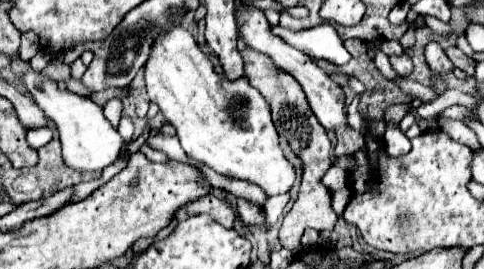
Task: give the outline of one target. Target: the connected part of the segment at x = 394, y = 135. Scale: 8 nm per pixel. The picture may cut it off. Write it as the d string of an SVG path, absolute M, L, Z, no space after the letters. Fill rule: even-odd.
M386 125L384 147L386 147L388 157L398 159L398 157L404 157L410 151L410 139L400 131L398 125Z

